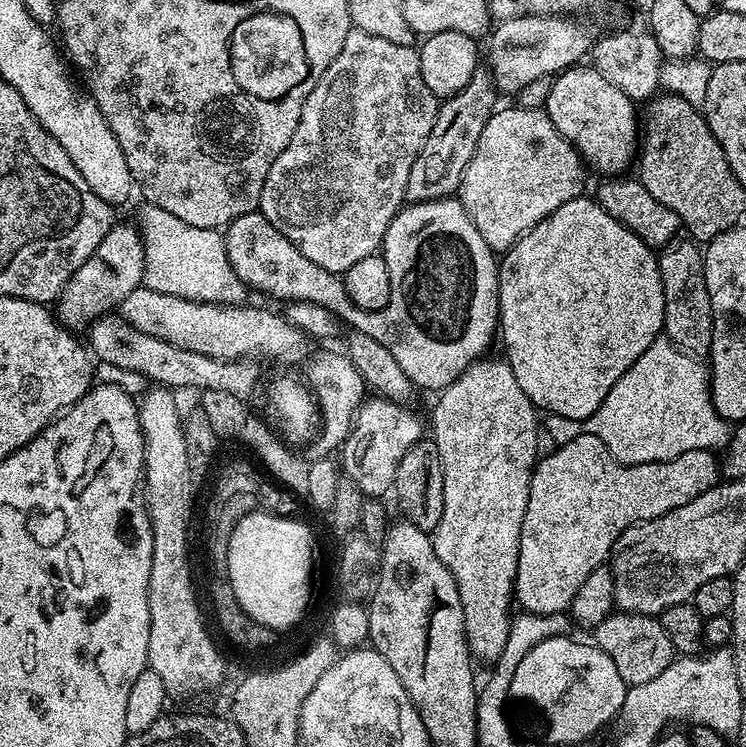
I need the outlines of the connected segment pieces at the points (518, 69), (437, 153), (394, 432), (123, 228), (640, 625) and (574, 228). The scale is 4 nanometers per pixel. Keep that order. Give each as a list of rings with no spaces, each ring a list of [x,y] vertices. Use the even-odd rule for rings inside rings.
[[[519,16],[509,20],[501,20],[491,29],[488,40],[488,64],[491,75],[494,77],[494,84],[501,93],[516,92],[543,76],[555,77],[566,68],[579,65],[580,60],[589,55],[590,39],[588,32],[580,24],[575,24],[575,19],[566,16]]]
[[[477,70],[457,96],[449,96],[441,103],[438,114],[434,118],[434,126],[418,158],[414,158],[414,166],[410,166],[406,191],[409,201],[438,200],[459,189],[462,174],[482,134],[482,126],[486,126],[493,112],[497,111],[496,96],[498,97],[498,92],[490,83],[489,73]]]
[[[383,398],[365,399],[355,410],[351,428],[342,445],[344,462],[342,460],[343,475],[348,476],[354,486],[365,498],[384,498],[393,491],[398,462],[402,462],[402,454],[410,450],[426,432],[426,424],[420,421],[411,407],[395,404],[392,400]]]
[[[113,223],[102,245],[102,255],[92,256],[72,275],[72,283],[64,289],[55,305],[59,323],[69,330],[87,329],[101,316],[119,309],[125,298],[144,284],[146,253],[139,227],[132,224]],[[104,256],[104,260],[103,257]],[[60,304],[60,305],[59,305]],[[57,307],[57,308],[56,308]]]
[[[616,610],[594,629],[594,636],[596,647],[610,654],[618,674],[622,674],[624,683],[629,686],[649,682],[670,666],[674,659],[670,638],[654,616]]]
[[[577,198],[558,206],[554,214],[547,216],[542,222],[538,222],[525,232],[507,252],[503,253],[499,261],[500,269],[500,322],[498,325],[498,336],[504,339],[504,352],[508,365],[512,367],[514,378],[518,378],[518,386],[530,398],[530,402],[535,404],[537,409],[545,413],[565,416],[579,422],[588,420],[596,410],[598,410],[603,399],[606,398],[611,387],[622,377],[630,366],[634,365],[643,351],[650,346],[664,330],[664,307],[666,298],[662,290],[662,278],[660,277],[660,262],[657,253],[648,247],[646,242],[610,214],[602,210],[602,206],[597,204],[595,199]]]

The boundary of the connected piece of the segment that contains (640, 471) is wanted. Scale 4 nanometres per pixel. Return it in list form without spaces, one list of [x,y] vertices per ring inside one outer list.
[[[581,431],[573,441],[551,450],[553,452],[545,460],[543,457],[532,470],[530,494],[520,531],[514,589],[515,603],[523,611],[539,616],[558,616],[571,609],[578,586],[582,586],[582,582],[586,582],[590,574],[605,567],[620,533],[633,524],[643,524],[644,521],[658,518],[678,506],[686,506],[686,502],[710,490],[718,480],[717,457],[706,449],[690,450],[670,461],[622,465],[608,455],[606,446],[594,434]]]

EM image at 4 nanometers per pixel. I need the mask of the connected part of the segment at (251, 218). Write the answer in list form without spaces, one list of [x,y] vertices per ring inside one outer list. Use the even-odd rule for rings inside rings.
[[[258,210],[242,214],[242,218],[229,224],[223,237],[234,274],[238,274],[241,282],[251,291],[253,288],[256,292],[265,292],[283,302],[298,300],[311,293],[308,292],[312,288],[311,282],[304,280],[304,268],[308,270],[313,267],[310,258],[306,258],[306,254],[302,254],[302,250],[298,250],[298,246],[290,242],[286,234],[277,230],[274,222],[267,220]]]

